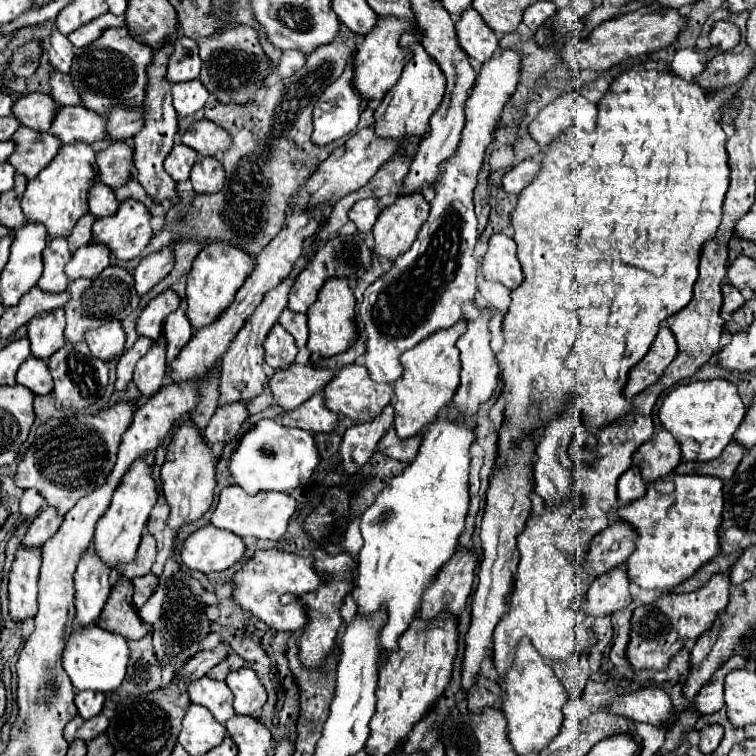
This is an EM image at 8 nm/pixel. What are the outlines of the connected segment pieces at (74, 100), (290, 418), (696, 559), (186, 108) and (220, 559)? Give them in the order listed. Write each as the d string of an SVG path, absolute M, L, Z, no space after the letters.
M52 72L48 84L50 84L50 96L54 102L58 102L58 106L76 106L82 102L68 74Z
M314 394L298 408L294 408L290 412L282 412L280 420L284 426L304 428L308 432L330 432L338 424L338 414L330 412L324 406L322 394Z
M670 474L668 476L674 482L674 490L670 494L660 492L656 486L660 482L650 482L644 498L638 498L636 502L630 502L610 514L610 522L624 520L634 532L636 532L636 548L628 556L626 568L628 568L628 578L630 582L638 584L640 588L650 588L658 590L662 594L668 594L674 586L682 584L686 578L690 578L704 562L712 560L720 552L718 544L718 528L720 528L720 518L722 518L722 480L712 478L712 476L700 476L700 474Z
M200 80L172 84L172 98L178 116L190 116L208 102L208 90Z
M212 524L192 532L180 548L182 564L186 564L190 570L198 570L204 574L226 570L234 566L242 556L242 538Z

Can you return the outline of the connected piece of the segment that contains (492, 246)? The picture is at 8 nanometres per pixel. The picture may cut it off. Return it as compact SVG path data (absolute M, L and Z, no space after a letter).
M494 234L488 240L488 250L482 258L482 272L486 280L500 282L506 288L516 288L522 284L524 274L516 258L516 244L504 234Z

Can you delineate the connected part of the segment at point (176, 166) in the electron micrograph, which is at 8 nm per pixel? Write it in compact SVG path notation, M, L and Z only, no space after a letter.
M174 144L174 148L170 150L168 158L164 160L164 170L178 182L178 180L188 180L190 178L190 170L194 166L194 162L198 160L196 150L184 146L184 144Z

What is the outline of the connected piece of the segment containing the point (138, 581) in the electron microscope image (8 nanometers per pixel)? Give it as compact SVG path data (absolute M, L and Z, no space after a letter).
M146 574L146 576L134 578L132 584L134 584L132 604L134 604L134 608L142 608L148 602L148 598L154 594L154 590L158 586L158 578L154 574Z

